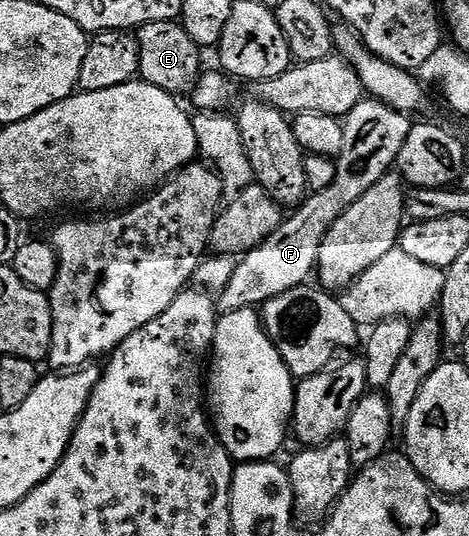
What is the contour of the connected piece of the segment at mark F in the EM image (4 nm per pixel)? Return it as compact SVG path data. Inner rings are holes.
M364 99L349 111L343 121L345 139L341 146L341 155L334 158L337 175L333 178L333 187L325 187L325 191L311 193L302 205L298 206L282 223L253 251L242 254L241 260L233 271L233 279L225 283L225 291L217 295L217 309L220 314L236 313L242 309L261 307L269 299L277 299L277 295L285 295L285 291L293 291L293 287L308 284L307 277L316 272L319 264L319 252L325 235L337 223L337 219L377 179L392 172L396 168L401 147L405 147L405 139L409 139L412 118L405 113L398 113L393 107L374 99Z

